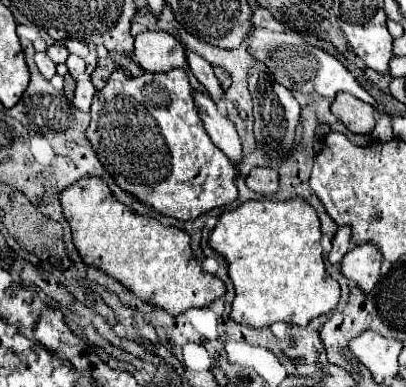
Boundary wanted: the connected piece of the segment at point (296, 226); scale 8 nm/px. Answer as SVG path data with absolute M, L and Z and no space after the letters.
M302 198L276 202L276 200L250 200L236 210L224 212L210 232L208 244L228 262L228 276L234 284L234 302L230 318L250 328L264 328L274 322L306 326L312 318L328 314L336 308L340 286L324 270L320 246L320 222L310 204Z

